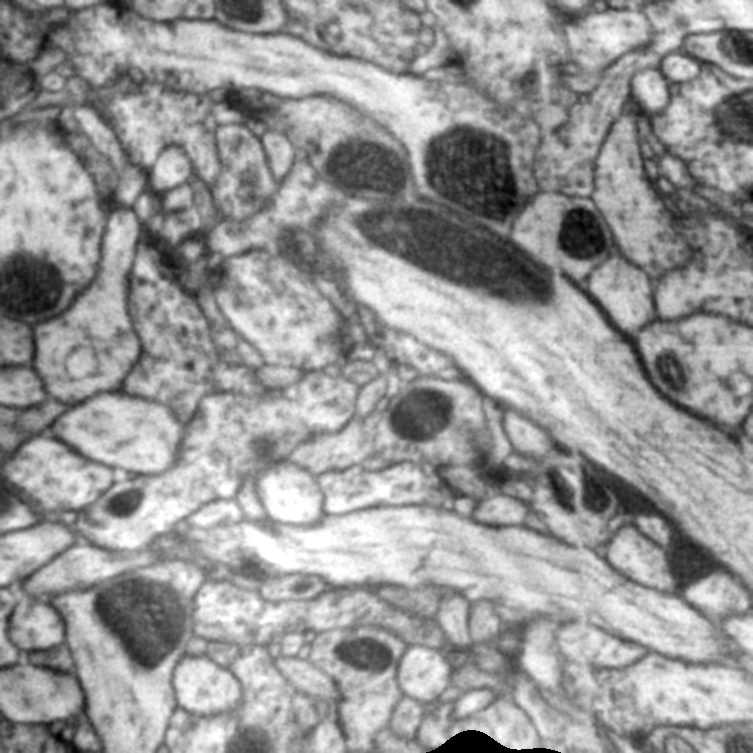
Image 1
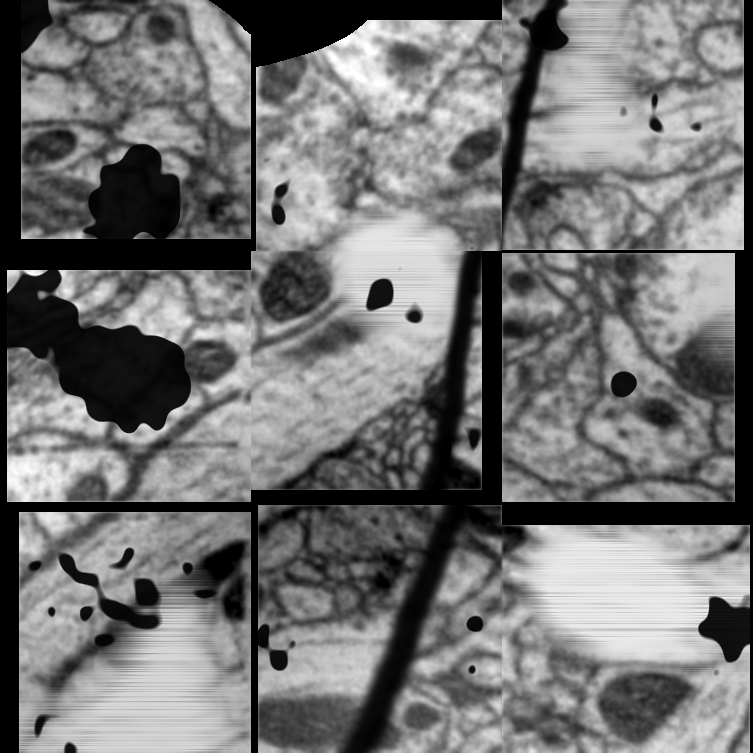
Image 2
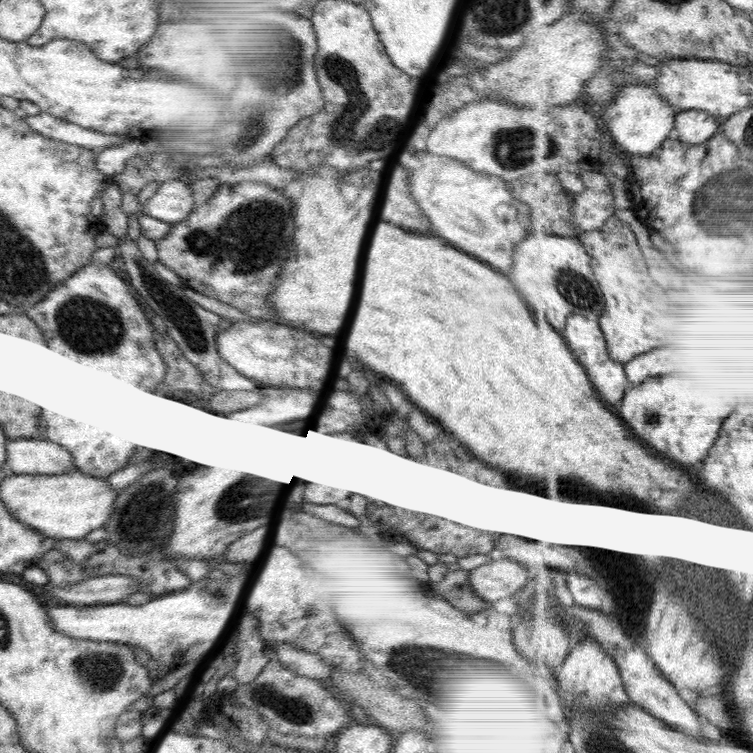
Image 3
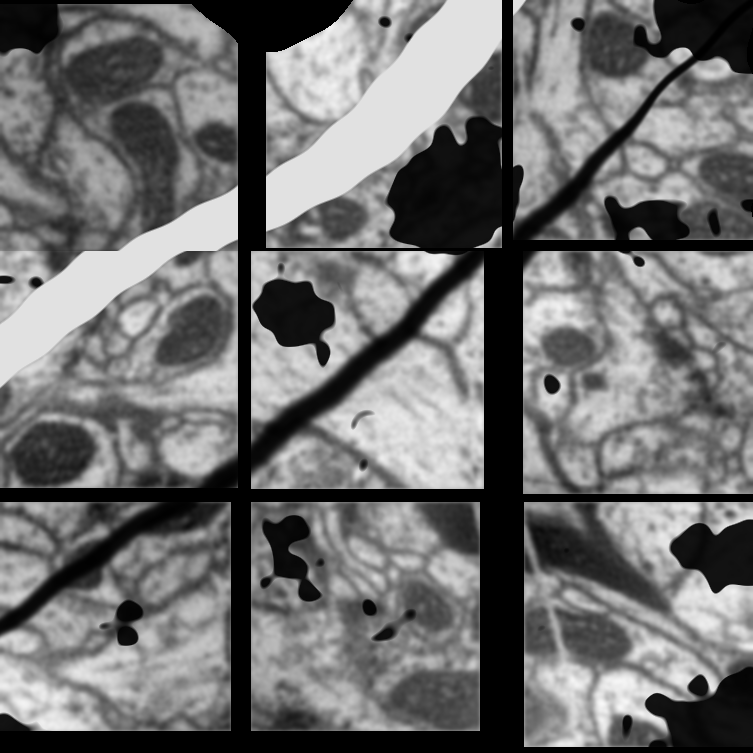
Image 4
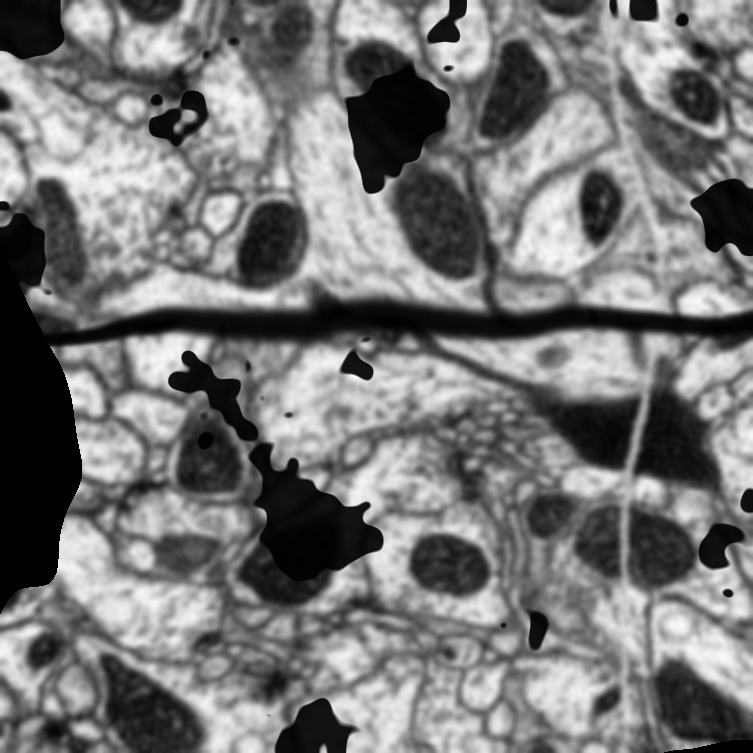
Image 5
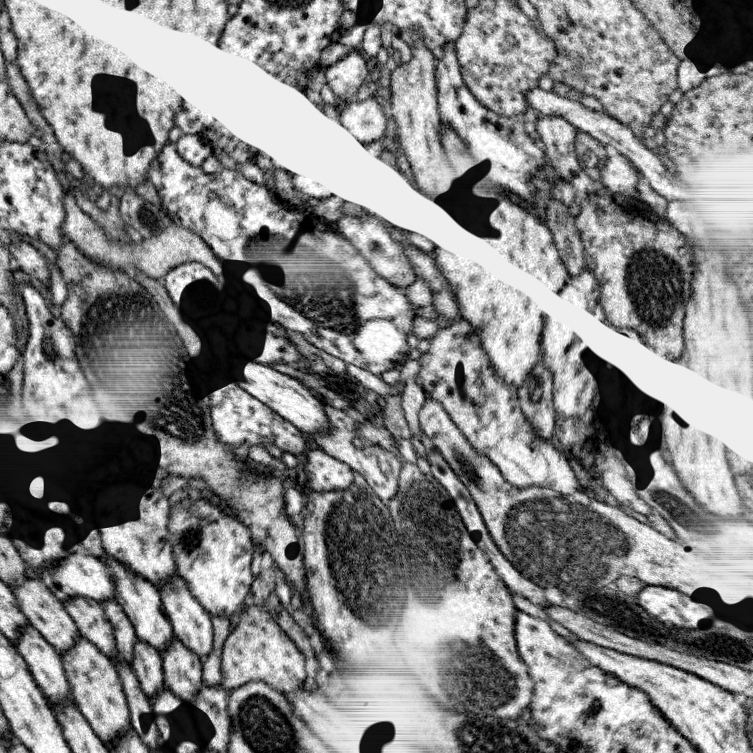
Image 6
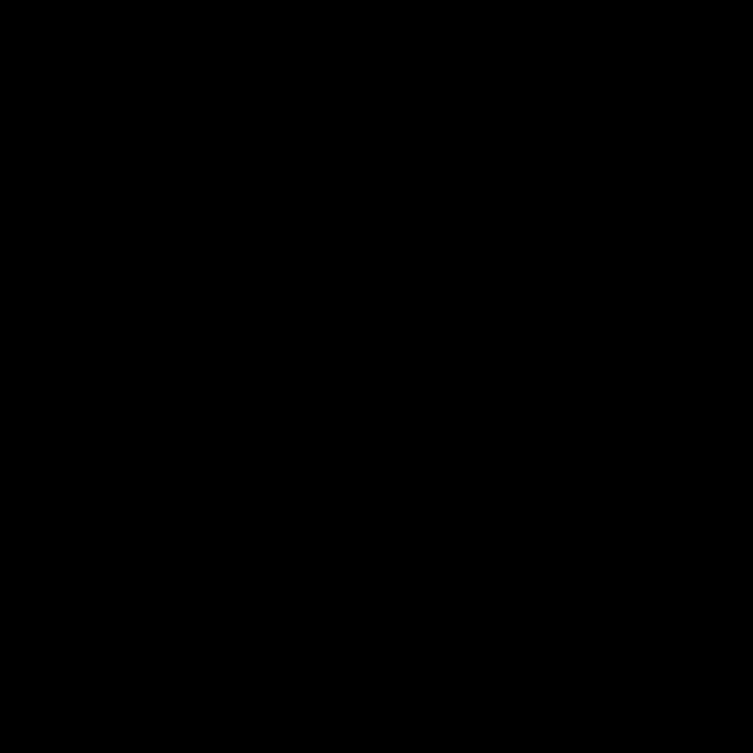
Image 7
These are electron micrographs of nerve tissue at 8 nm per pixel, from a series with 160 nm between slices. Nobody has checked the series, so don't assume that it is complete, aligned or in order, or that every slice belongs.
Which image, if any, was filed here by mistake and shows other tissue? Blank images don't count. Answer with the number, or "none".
6

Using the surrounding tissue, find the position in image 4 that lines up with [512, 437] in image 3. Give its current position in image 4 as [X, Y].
[434, 476]

